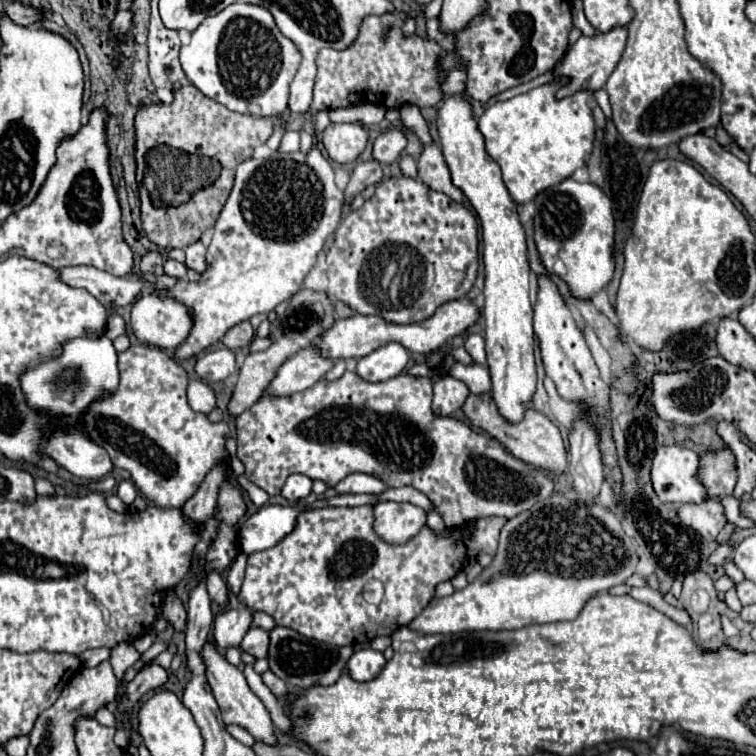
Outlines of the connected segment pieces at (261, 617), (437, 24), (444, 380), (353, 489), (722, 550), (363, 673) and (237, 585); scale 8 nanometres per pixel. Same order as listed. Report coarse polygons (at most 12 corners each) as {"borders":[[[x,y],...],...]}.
{"borders":[[[261,611],[255,613],[253,625],[261,629],[275,629],[275,619]],[[439,17],[427,21],[427,33],[435,41],[443,41],[449,33],[441,29]],[[443,375],[433,383],[433,413],[453,415],[465,403],[465,383]],[[351,473],[337,493],[381,493],[383,481],[367,473]],[[719,545],[709,557],[709,565],[721,565],[733,557],[733,545]],[[365,647],[351,655],[355,681],[369,681],[385,665],[383,653]],[[239,553],[229,569],[227,583],[231,591],[240,593],[247,555]]]}

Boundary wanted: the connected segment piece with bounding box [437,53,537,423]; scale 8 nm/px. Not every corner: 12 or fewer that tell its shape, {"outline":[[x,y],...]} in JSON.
{"outline":[[447,71],[439,135],[483,229],[485,349],[499,413],[535,393],[525,231]]}

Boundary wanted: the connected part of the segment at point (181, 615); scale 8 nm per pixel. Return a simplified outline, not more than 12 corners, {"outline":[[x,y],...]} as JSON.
{"outline":[[175,591],[163,601],[163,617],[175,631],[187,631],[187,611]]}

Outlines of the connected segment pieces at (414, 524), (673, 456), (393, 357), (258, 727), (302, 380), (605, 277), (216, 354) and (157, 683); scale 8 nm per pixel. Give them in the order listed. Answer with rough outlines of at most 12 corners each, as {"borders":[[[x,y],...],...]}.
{"borders":[[[379,501],[375,531],[387,543],[405,543],[425,525],[411,503]],[[663,445],[651,481],[663,503],[699,503],[699,455]],[[387,343],[357,363],[365,381],[387,381],[405,371],[409,351]],[[207,641],[207,683],[223,721],[275,745],[273,723],[243,671]],[[311,349],[289,357],[265,389],[289,397],[317,383],[335,361]],[[565,179],[539,193],[533,239],[573,297],[615,271],[611,199]],[[231,349],[197,357],[195,373],[203,381],[225,381],[235,371]],[[151,663],[127,683],[119,709],[127,711],[147,691],[169,681],[161,665]]]}

